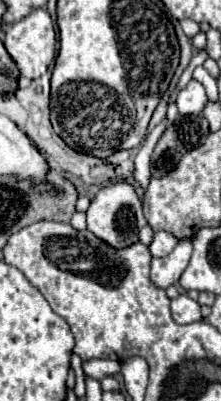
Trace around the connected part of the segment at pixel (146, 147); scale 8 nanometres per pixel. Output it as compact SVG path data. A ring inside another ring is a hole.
M165 117L150 135L146 137L146 143L143 143L142 147L140 147L140 153L136 155L136 173L134 173L134 179L140 183L140 187L144 191L150 185L152 151L154 151L155 145L168 125L168 120Z

